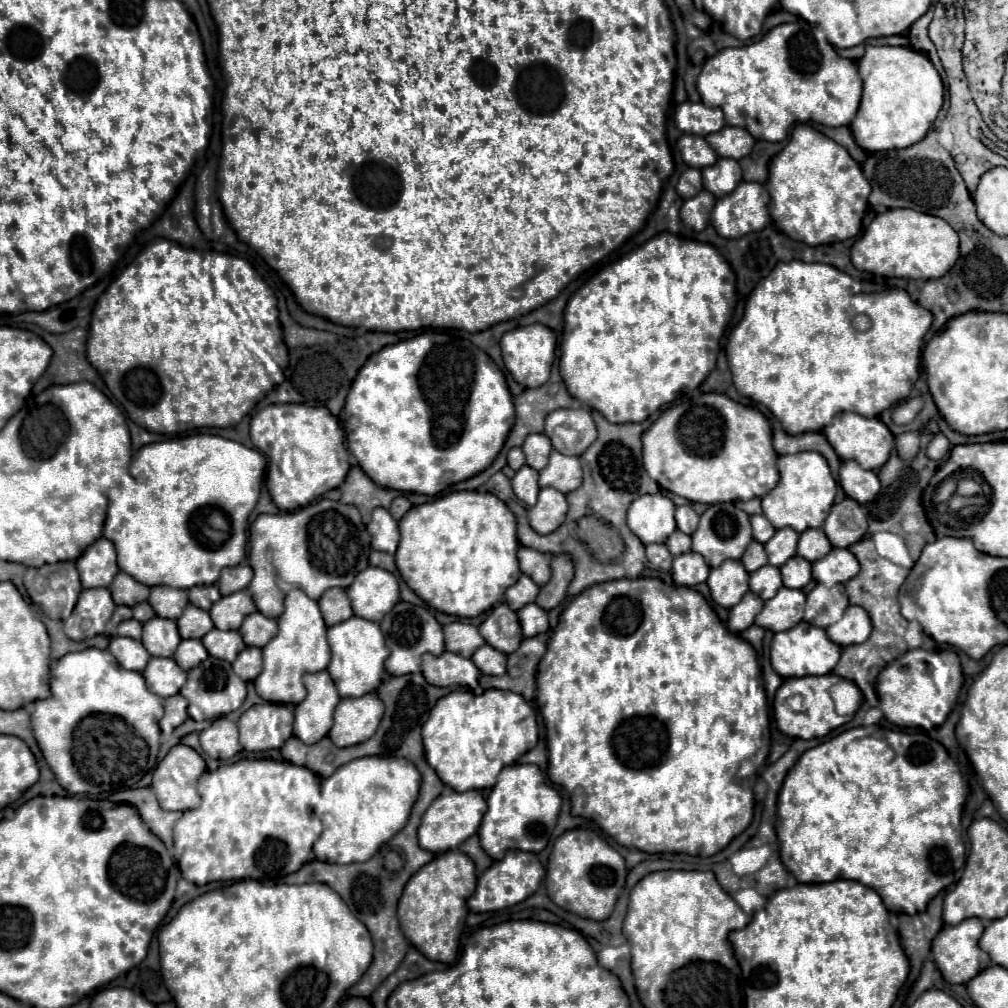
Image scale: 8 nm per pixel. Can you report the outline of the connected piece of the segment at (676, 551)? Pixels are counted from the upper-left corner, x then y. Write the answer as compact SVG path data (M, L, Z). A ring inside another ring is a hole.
M675 530L669 540L665 542L667 548L671 550L673 556L679 556L679 554L685 554L685 552L691 552L691 536L683 534L681 530Z

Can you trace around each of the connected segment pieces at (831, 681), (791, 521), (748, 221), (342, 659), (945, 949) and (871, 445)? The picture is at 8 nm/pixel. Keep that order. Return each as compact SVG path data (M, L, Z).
M835 674L787 678L781 684L781 688L777 690L775 700L773 700L773 716L775 716L777 728L791 738L811 740L811 738L827 736L831 730L849 722L849 716L839 716L835 712L835 704L833 704L831 694L829 694L831 686L835 686L837 682L841 682L841 678Z
M787 454L779 456L777 462L779 484L763 498L763 514L769 522L779 528L793 528L795 532L803 532L809 528L821 528L837 494L837 482L831 476L827 460L821 454Z
M741 182L727 198L719 198L715 204L715 210L711 212L711 224L715 226L717 234L723 238L741 238L749 232L759 232L769 222L769 210L767 210L769 198L767 188L759 182Z
M351 616L347 622L341 622L339 626L331 626L327 630L327 640L331 646L331 662L327 666L327 672L331 674L331 680L335 682L339 696L359 698L359 696L375 692L377 686L381 684L383 672L385 672L383 664L389 654L379 622Z
M967 918L957 926L943 926L943 930L935 936L933 948L931 948L933 960L949 984L967 984L971 978L975 978L975 974L979 974L991 964L989 954L979 950L979 944L977 944L983 934L983 928L985 926L979 918Z
M853 412L837 414L833 424L829 424L823 430L823 434L831 442L833 450L839 454L841 460L855 460L865 470L879 470L891 456L893 440L895 440L895 436L889 432L889 428L881 420L877 420L877 418L869 420L869 418L863 418L861 414L853 414Z

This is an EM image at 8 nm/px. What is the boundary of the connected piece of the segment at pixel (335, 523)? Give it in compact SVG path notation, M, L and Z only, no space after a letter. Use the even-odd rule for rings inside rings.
M319 500L295 512L261 514L249 528L249 564L253 568L253 580L247 592L261 614L279 618L281 598L285 594L275 582L275 570L283 582L303 588L309 598L319 600L327 588L351 586L355 574L369 566L369 542L371 538L361 522L361 514L353 504ZM269 552L273 552L273 564Z

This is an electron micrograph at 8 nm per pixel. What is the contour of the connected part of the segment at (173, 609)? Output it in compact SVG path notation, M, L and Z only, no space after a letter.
M153 586L151 588L151 596L149 596L149 604L155 610L155 614L159 618L169 618L169 620L177 620L183 612L183 608L187 606L187 592L179 590L179 588L169 588L169 586Z

